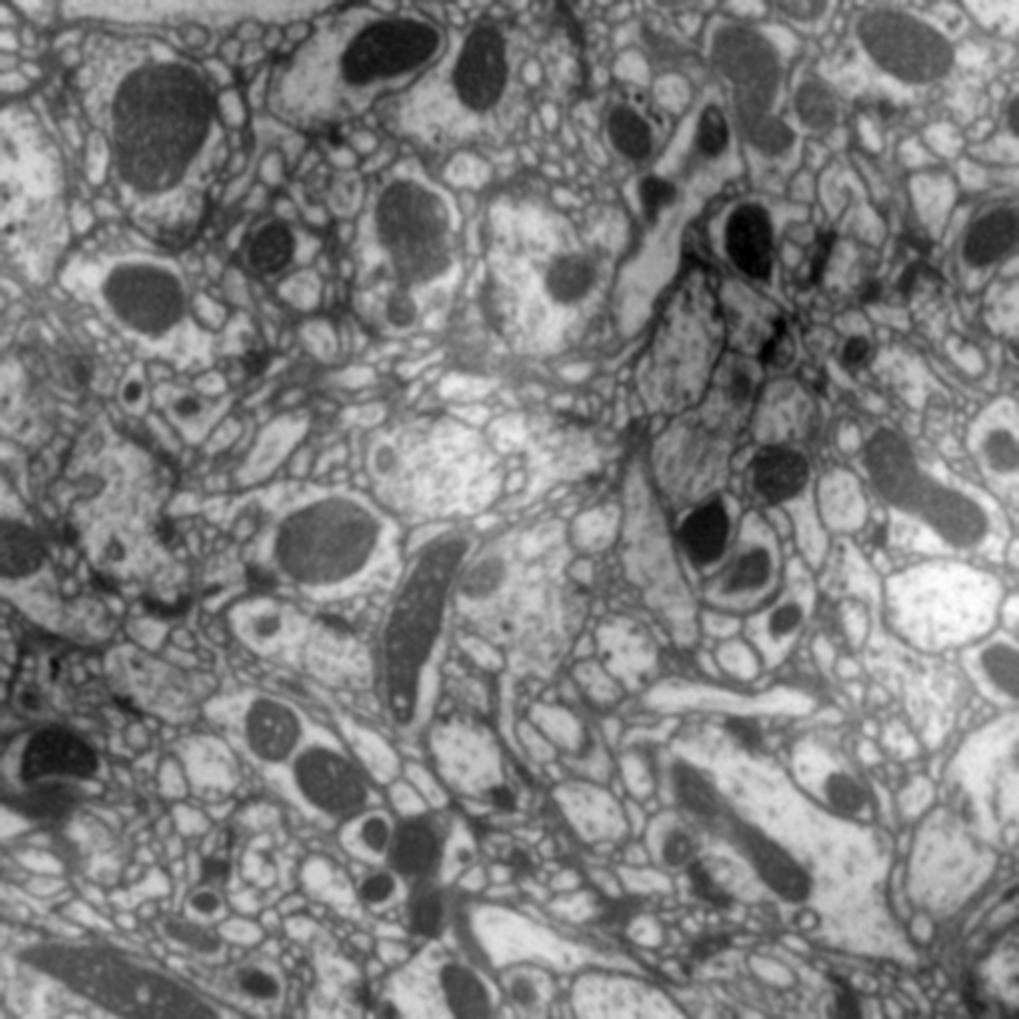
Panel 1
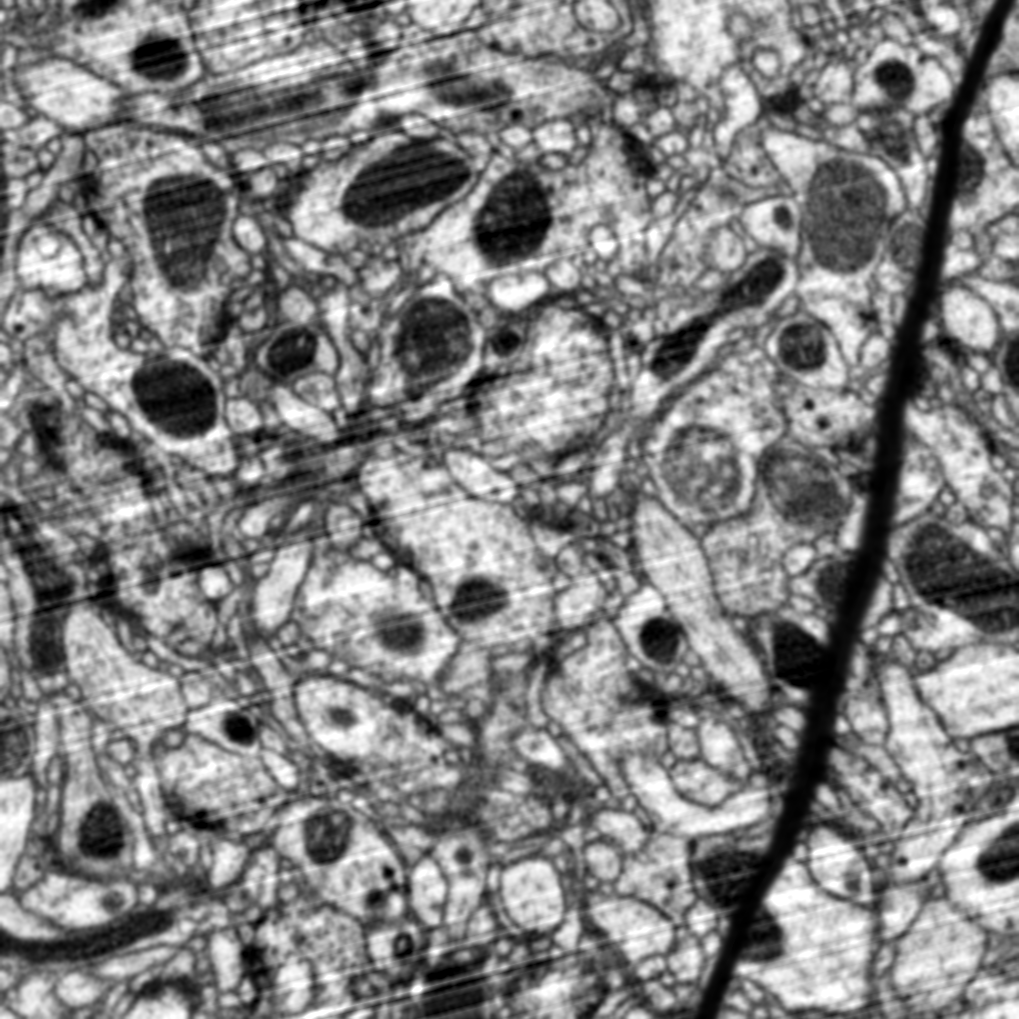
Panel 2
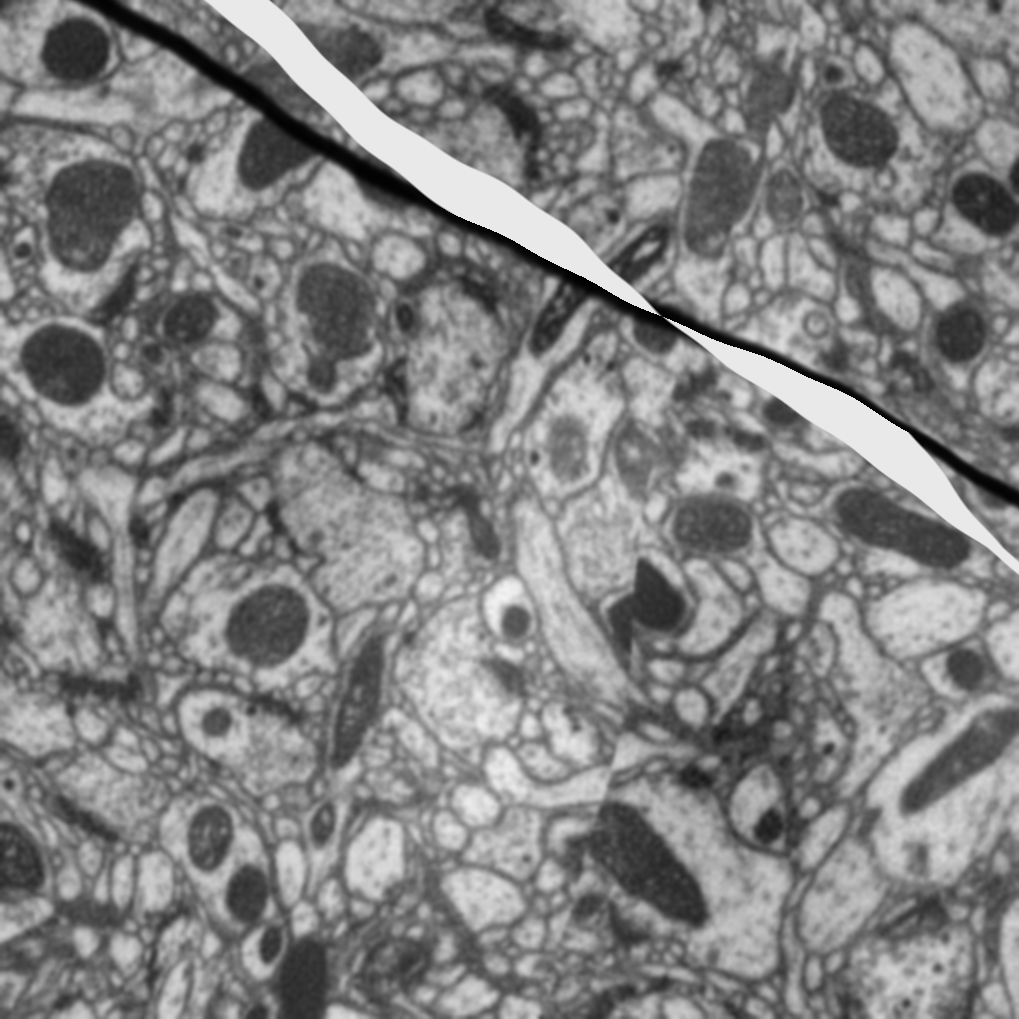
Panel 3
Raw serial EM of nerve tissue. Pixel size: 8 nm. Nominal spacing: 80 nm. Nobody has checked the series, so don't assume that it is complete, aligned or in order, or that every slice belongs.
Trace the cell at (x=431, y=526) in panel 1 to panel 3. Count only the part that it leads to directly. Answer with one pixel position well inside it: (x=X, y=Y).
(x=351, y=627)

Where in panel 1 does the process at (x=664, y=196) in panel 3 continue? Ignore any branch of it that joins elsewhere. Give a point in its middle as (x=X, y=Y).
(x=672, y=92)

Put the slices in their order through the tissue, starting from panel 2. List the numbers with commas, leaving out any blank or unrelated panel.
2, 3, 1

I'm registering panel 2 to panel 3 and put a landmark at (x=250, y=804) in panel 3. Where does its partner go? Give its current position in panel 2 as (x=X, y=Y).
(x=381, y=810)

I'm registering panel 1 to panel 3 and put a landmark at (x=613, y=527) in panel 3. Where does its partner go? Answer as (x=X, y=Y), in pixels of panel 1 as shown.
(x=710, y=448)

